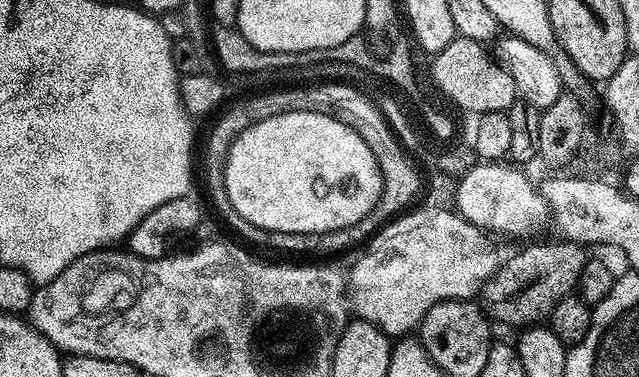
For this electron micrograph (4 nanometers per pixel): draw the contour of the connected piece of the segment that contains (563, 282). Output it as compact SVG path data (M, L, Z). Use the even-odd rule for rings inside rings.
M564 238L553 240L550 244L533 242L522 252L517 252L509 261L502 263L497 273L489 279L483 289L483 296L493 307L492 315L505 324L537 326L548 321L549 315L559 306L565 296L574 295L580 285L583 266L591 259L586 245ZM533 244L533 245L532 245Z

